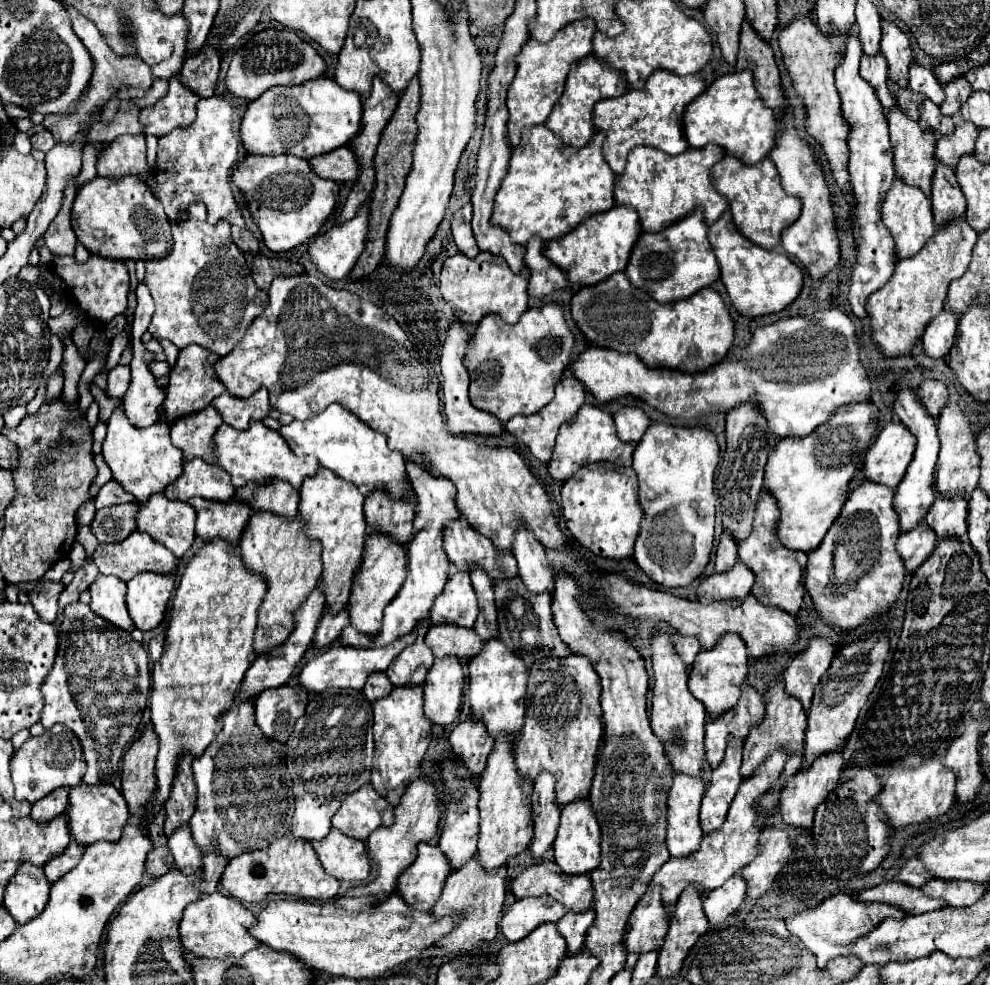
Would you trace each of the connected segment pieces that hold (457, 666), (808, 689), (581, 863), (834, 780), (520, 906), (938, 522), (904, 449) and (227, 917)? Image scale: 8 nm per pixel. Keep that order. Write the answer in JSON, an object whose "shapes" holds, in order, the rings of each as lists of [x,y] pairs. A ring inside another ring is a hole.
{"shapes":[[[[437,658],[425,682],[425,716],[437,726],[457,722],[463,698],[465,674],[459,658]]],[[[813,638],[809,640],[809,648],[797,654],[791,666],[783,672],[781,680],[785,692],[789,696],[797,696],[803,708],[811,708],[811,698],[817,682],[827,672],[831,660],[835,656],[835,646],[827,638]]],[[[589,798],[567,804],[561,810],[561,826],[559,826],[555,844],[553,844],[555,862],[559,864],[559,868],[563,872],[569,872],[571,876],[587,874],[589,870],[595,870],[599,866],[599,842],[601,842],[601,830],[599,830],[595,814],[591,810]]],[[[837,750],[827,756],[819,756],[811,768],[799,770],[793,778],[789,778],[785,790],[781,792],[781,804],[779,804],[779,812],[783,816],[783,822],[793,828],[811,828],[815,808],[823,800],[827,800],[829,792],[833,792],[839,786],[841,768],[843,768],[843,754],[841,754],[841,750]]],[[[551,896],[525,898],[509,906],[507,914],[499,920],[499,930],[509,942],[517,942],[545,922],[559,922],[565,914],[567,908],[563,908],[563,904],[555,902]]],[[[937,496],[923,520],[937,538],[961,538],[967,532],[967,502],[963,498]]],[[[897,420],[885,424],[865,454],[863,476],[869,482],[895,488],[913,458],[915,436]]],[[[221,892],[205,894],[197,902],[189,904],[183,912],[179,934],[185,946],[185,952],[199,958],[223,958],[223,956],[243,956],[245,952],[259,946],[249,934],[249,928],[255,924],[253,912],[249,912],[239,900],[231,896],[223,896]]]]}

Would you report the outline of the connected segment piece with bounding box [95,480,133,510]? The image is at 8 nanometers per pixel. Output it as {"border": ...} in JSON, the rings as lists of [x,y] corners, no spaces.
{"border":[[[109,480],[97,494],[97,500],[95,500],[95,508],[101,510],[105,506],[117,506],[117,504],[125,504],[125,502],[131,502],[133,496],[129,492],[123,492],[123,488],[115,482],[115,480]]]}

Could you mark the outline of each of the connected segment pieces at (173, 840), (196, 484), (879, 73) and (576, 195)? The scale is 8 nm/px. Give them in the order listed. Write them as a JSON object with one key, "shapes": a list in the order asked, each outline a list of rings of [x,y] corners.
{"shapes":[[[[181,824],[177,832],[169,838],[169,850],[175,858],[179,872],[187,872],[187,876],[199,876],[199,872],[203,872],[201,852],[193,842],[193,836],[187,824]]],[[[195,458],[191,462],[185,460],[183,476],[165,490],[165,496],[169,500],[189,500],[199,496],[205,500],[229,502],[235,496],[235,486],[223,468]]],[[[881,54],[861,58],[861,78],[875,88],[875,94],[883,106],[883,114],[887,114],[889,108],[895,106],[895,100],[887,88],[887,62]]],[[[543,124],[525,130],[521,144],[511,150],[509,170],[495,196],[491,222],[507,230],[515,244],[527,244],[531,236],[551,242],[571,232],[587,216],[609,210],[615,204],[615,174],[601,154],[601,142],[601,138],[593,138],[591,144],[565,154],[559,136]]]]}

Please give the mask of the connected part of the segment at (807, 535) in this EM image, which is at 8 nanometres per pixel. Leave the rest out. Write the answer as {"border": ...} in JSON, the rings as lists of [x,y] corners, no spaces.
{"border":[[[873,402],[847,404],[847,408],[833,412],[831,420],[815,428],[815,432],[809,436],[783,438],[773,448],[767,460],[765,488],[771,492],[771,496],[775,496],[775,502],[779,504],[777,536],[783,546],[811,552],[821,544],[823,536],[845,504],[847,486],[855,476],[863,452],[873,440],[877,420],[879,412]]]}

